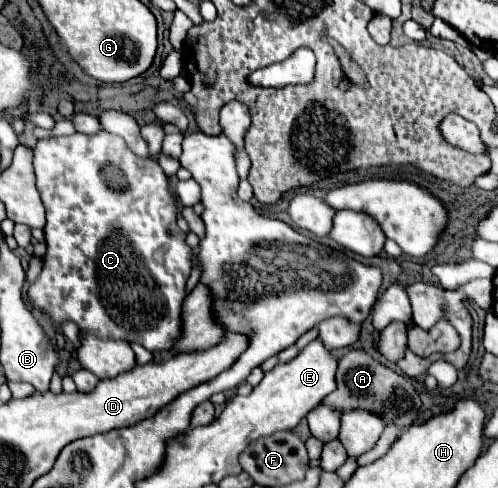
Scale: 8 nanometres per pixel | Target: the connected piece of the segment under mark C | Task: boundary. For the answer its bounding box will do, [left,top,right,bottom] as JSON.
[26,131,194,353]

